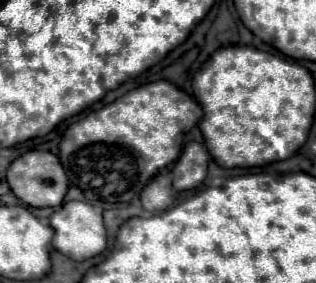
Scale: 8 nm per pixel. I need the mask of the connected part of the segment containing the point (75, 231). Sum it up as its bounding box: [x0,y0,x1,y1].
[48,201,106,261]

